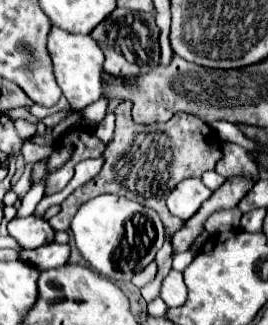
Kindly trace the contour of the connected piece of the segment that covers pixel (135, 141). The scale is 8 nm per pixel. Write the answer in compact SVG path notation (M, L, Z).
M128 100L120 102L114 110L116 114L116 132L114 140L106 148L106 162L98 176L88 180L84 186L76 188L64 202L62 210L52 216L48 222L56 231L67 231L72 222L72 216L78 212L78 208L88 202L90 198L96 198L100 194L120 194L130 200L136 200L152 210L158 212L166 235L172 235L180 230L185 222L174 217L166 205L166 194L184 178L202 176L206 170L214 170L216 162L222 156L220 150L220 138L218 134L204 122L196 120L196 116L188 116L184 112L172 116L168 122L160 124L148 124L140 126L132 122L130 116L132 104Z

